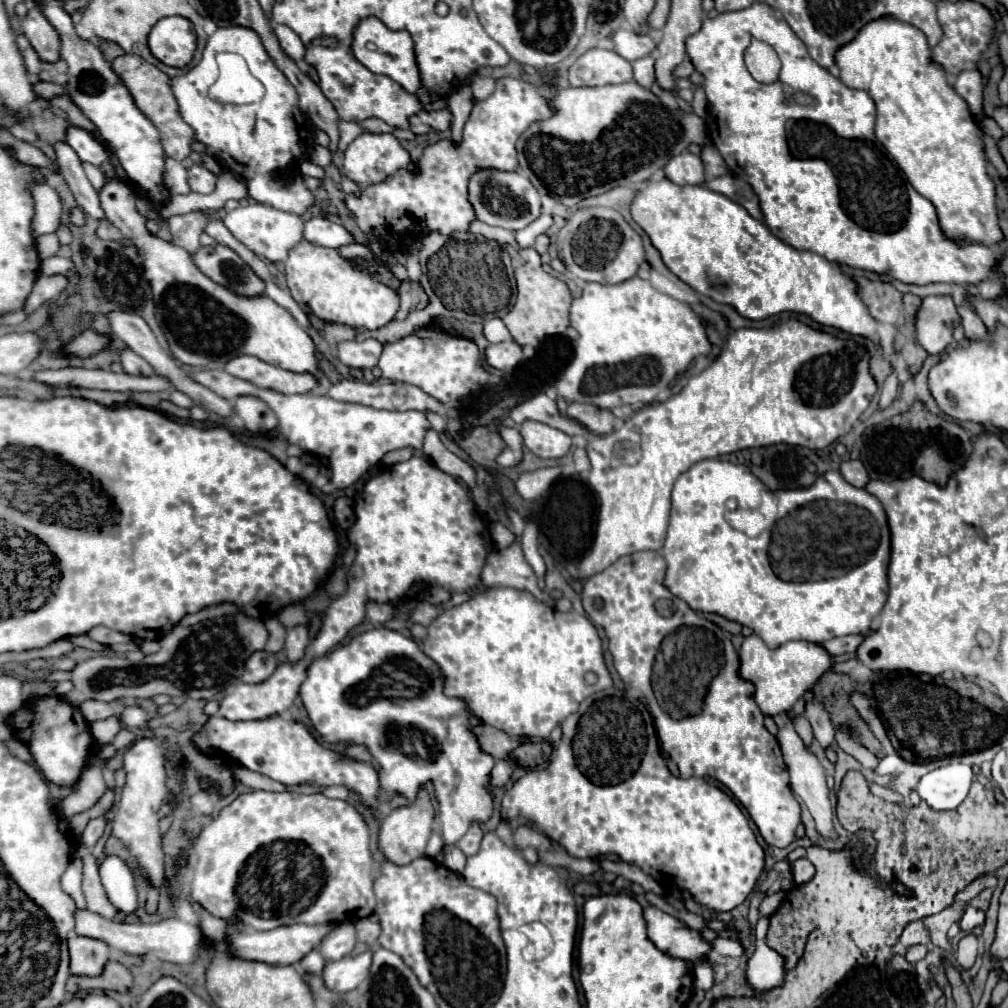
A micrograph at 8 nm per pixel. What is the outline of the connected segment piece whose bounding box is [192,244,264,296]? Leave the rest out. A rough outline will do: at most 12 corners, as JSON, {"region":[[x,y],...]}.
{"region":[[202,246],[194,264],[214,282],[258,296],[264,282],[228,246]]}

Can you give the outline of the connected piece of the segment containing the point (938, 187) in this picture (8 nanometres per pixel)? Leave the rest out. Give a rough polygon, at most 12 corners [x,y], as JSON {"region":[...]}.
{"region":[[894,16],[836,50],[952,240],[1000,242],[980,128]]}

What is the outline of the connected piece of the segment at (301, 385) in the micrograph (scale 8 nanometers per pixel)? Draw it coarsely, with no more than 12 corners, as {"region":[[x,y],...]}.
{"region":[[236,356],[224,370],[258,388],[304,394],[320,384],[310,372]]}

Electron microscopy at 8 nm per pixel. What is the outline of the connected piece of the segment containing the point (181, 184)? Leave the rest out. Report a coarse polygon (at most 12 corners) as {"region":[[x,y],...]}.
{"region":[[166,158],[164,186],[170,194],[188,194],[186,168]]}

